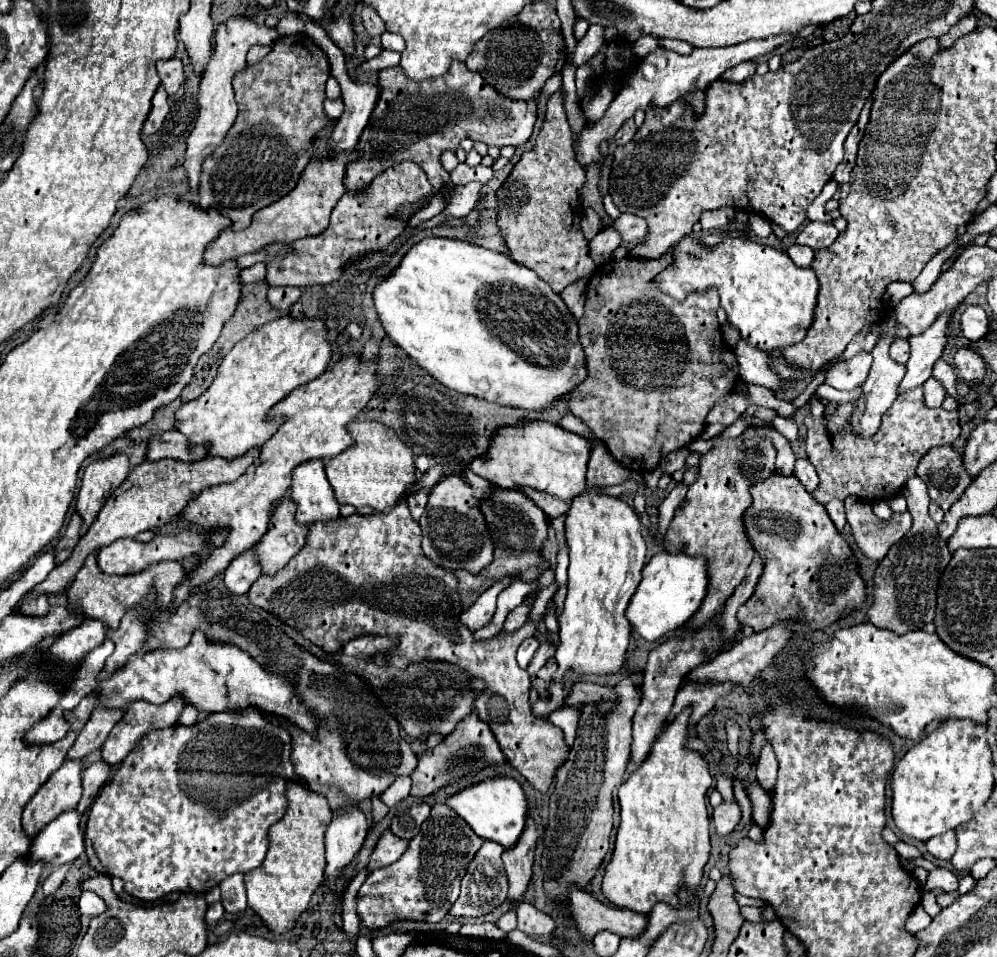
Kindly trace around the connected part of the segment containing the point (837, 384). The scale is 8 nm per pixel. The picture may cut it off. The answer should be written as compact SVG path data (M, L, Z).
M860 352L850 360L838 360L830 368L824 382L836 390L852 392L864 384L870 368L872 368L872 356L868 352Z

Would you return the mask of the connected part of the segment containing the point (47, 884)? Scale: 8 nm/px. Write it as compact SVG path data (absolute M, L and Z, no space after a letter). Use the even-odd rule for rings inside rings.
M64 864L64 866L60 866L56 872L52 872L52 874L44 880L44 884L42 884L44 896L52 896L52 894L58 890L58 886L62 884L62 880L64 880L66 874L68 874L68 868L70 868L70 864Z

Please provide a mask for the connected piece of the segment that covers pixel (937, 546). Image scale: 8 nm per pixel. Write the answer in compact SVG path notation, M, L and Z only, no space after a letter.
M918 476L908 480L906 496L912 514L912 528L896 546L890 548L886 558L878 564L874 576L874 602L866 612L868 622L872 622L876 628L886 628L896 634L920 630L924 624L932 622L938 578L952 558L946 548L946 540L940 538L934 520L928 516L930 498L926 484Z

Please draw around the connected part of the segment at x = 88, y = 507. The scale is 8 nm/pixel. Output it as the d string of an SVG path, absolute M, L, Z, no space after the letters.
M118 452L104 460L96 460L84 470L82 486L76 500L76 508L78 514L84 518L84 526L90 526L94 522L108 496L124 482L128 470L130 460L124 452Z

